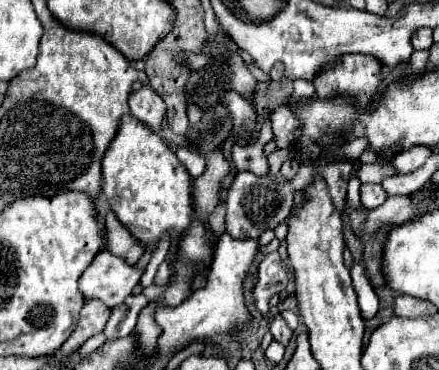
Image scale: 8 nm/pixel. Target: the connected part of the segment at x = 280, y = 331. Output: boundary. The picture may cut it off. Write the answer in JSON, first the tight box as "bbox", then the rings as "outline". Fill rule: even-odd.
{"bbox":[270,313,292,345],"outline":[[[278,313],[278,315],[274,315],[272,325],[270,325],[270,331],[272,331],[274,339],[276,339],[276,341],[280,341],[282,345],[286,345],[286,343],[290,341],[290,337],[292,337],[292,329],[288,327],[288,323],[284,321],[284,317],[282,317],[280,313]]]}

